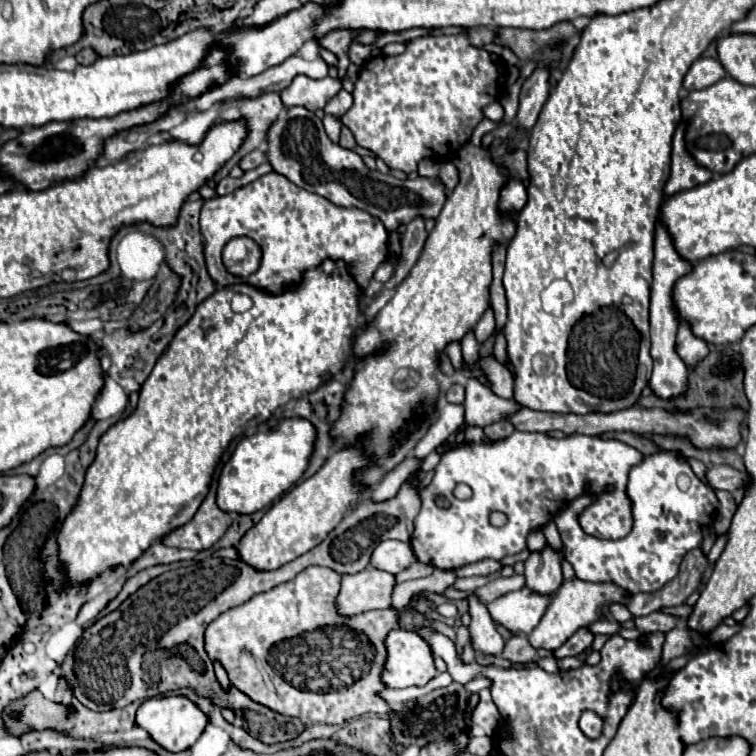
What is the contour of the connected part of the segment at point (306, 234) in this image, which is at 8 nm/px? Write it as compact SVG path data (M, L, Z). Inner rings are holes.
M277 172L265 174L227 196L205 200L201 210L201 234L205 264L217 286L249 284L267 294L289 290L301 282L303 272L317 268L327 258L341 260L357 286L365 292L373 280L373 272L389 256L389 232L375 216L359 208L335 206L327 198L295 186ZM237 236L253 238L263 250L261 268L247 278L229 274L221 262L223 246Z

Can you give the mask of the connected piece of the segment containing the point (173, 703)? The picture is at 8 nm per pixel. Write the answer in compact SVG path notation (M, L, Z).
M169 694L169 696L157 696L157 698L151 698L151 700L145 700L139 706L137 714L135 714L135 724L139 728L143 728L165 750L169 750L169 752L183 752L189 746L193 746L195 740L203 734L203 730L207 726L207 718L187 698Z

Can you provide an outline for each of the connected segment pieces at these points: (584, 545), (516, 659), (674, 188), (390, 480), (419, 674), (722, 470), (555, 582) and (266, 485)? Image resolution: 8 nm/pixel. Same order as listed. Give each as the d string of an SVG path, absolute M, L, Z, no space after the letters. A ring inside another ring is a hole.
M677 452L645 456L637 468L631 468L627 496L631 500L633 528L621 540L597 540L581 530L577 518L571 518L571 508L561 510L555 524L563 540L565 558L579 580L611 582L631 596L639 592L657 592L677 576L683 556L703 544L703 536L717 514L719 500Z
M511 636L505 644L505 652L503 658L513 662L513 664L523 664L529 662L537 656L537 652L533 652L533 648L529 648L529 640L525 636Z
M681 124L673 136L673 152L671 152L671 178L665 186L665 196L673 196L673 192L681 192L681 188L693 188L693 184L705 184L711 180L711 172L707 168L697 168L689 156L685 156L685 142L683 142Z
M409 456L409 460L403 460L393 472L389 472L389 476L387 476L377 488L371 490L371 500L373 500L373 502L391 500L391 498L399 492L401 484L407 480L407 476L409 476L417 466L421 466L421 462L415 460L413 456Z
M393 628L385 640L387 662L381 672L385 688L425 686L437 676L431 646L407 628Z
M711 466L705 472L705 480L715 490L733 492L735 488L749 484L749 474L741 474L739 470L731 468L731 466Z
M545 548L543 552L531 552L525 562L525 586L537 594L555 596L563 584L561 554Z
M289 418L267 432L245 436L221 468L217 506L223 512L235 514L253 514L257 510L263 510L303 476L309 456L313 452L313 442L315 428L309 420L303 418Z

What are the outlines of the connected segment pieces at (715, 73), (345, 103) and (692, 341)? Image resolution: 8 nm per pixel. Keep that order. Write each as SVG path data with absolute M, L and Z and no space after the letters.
M699 58L689 68L689 72L687 72L685 80L683 80L683 88L687 92L703 90L703 88L715 84L721 78L725 78L725 68L721 66L719 60L715 60L715 58Z
M341 90L339 94L335 94L335 96L333 96L333 104L327 104L325 106L325 113L341 118L343 114L351 108L351 104L353 104L351 94L349 94L349 92L345 92L345 90Z
M681 324L677 332L677 340L675 340L675 352L687 366L695 366L709 354L709 346L703 340L697 340L693 332L689 332L689 328Z

